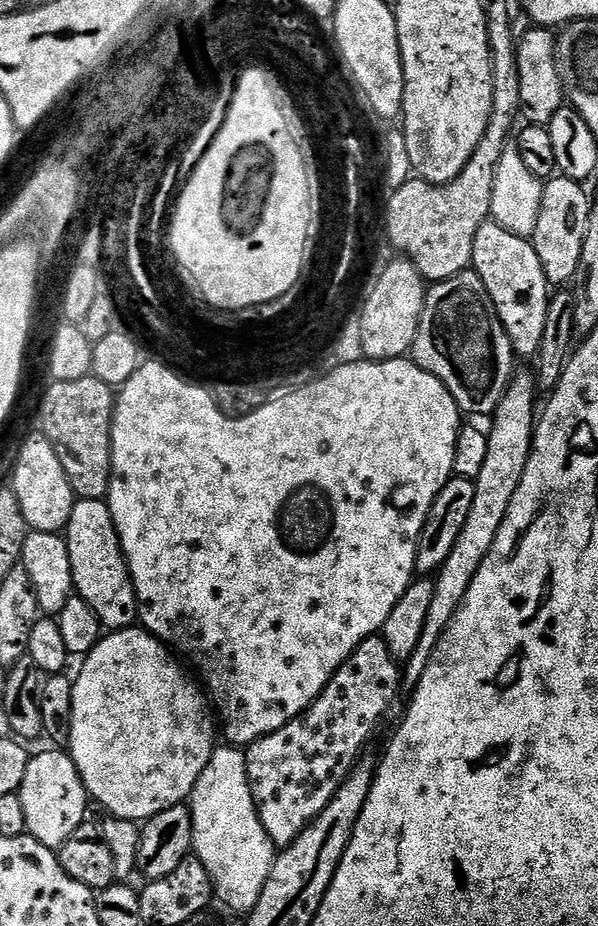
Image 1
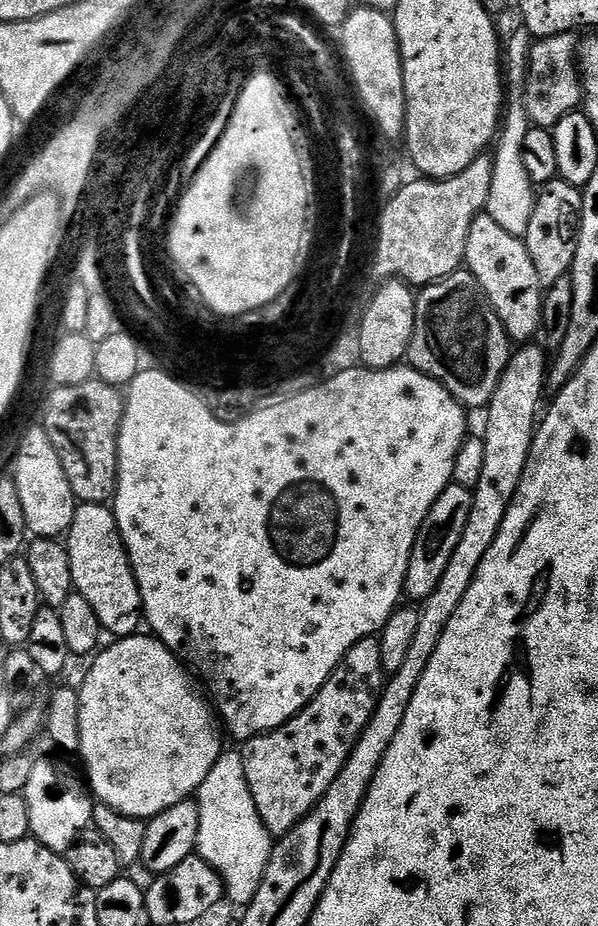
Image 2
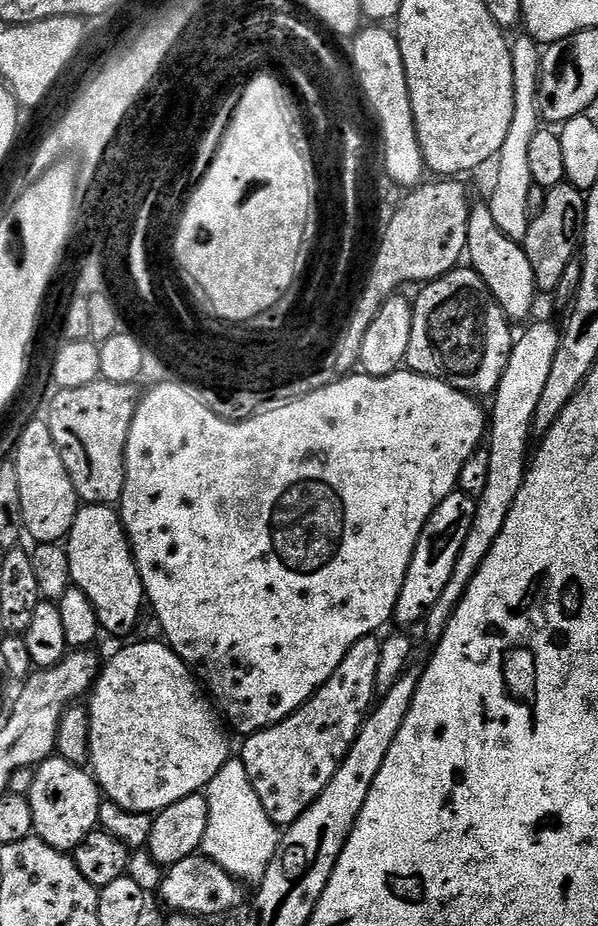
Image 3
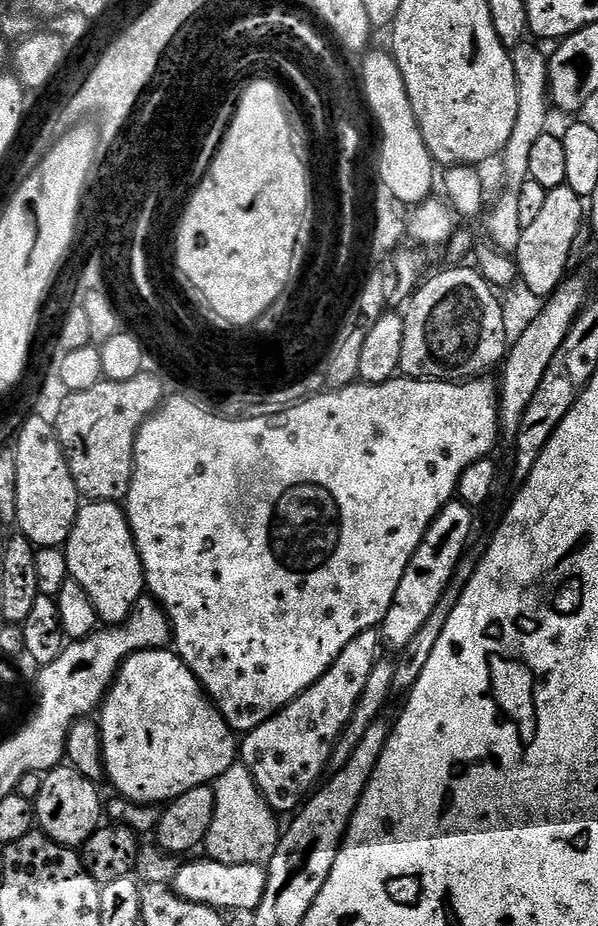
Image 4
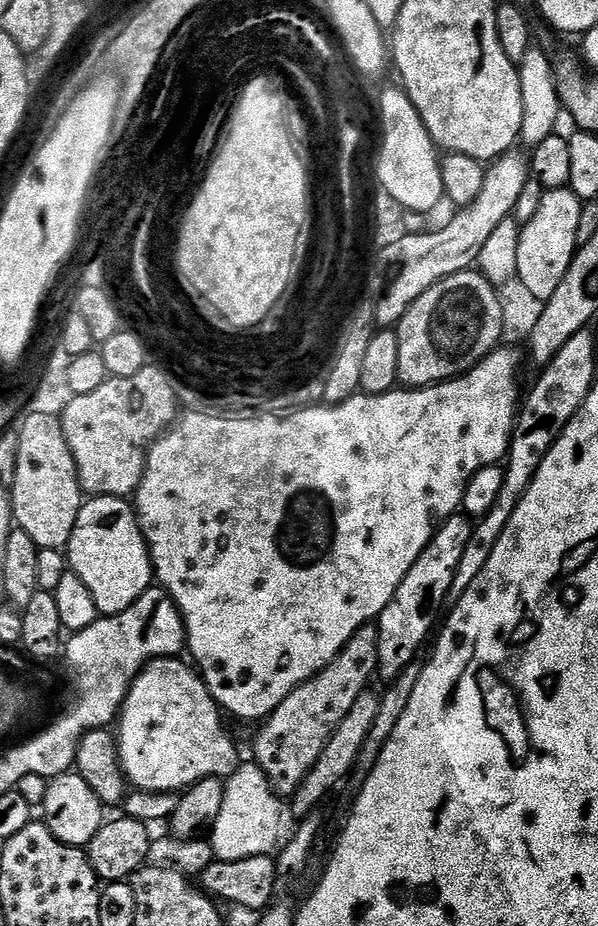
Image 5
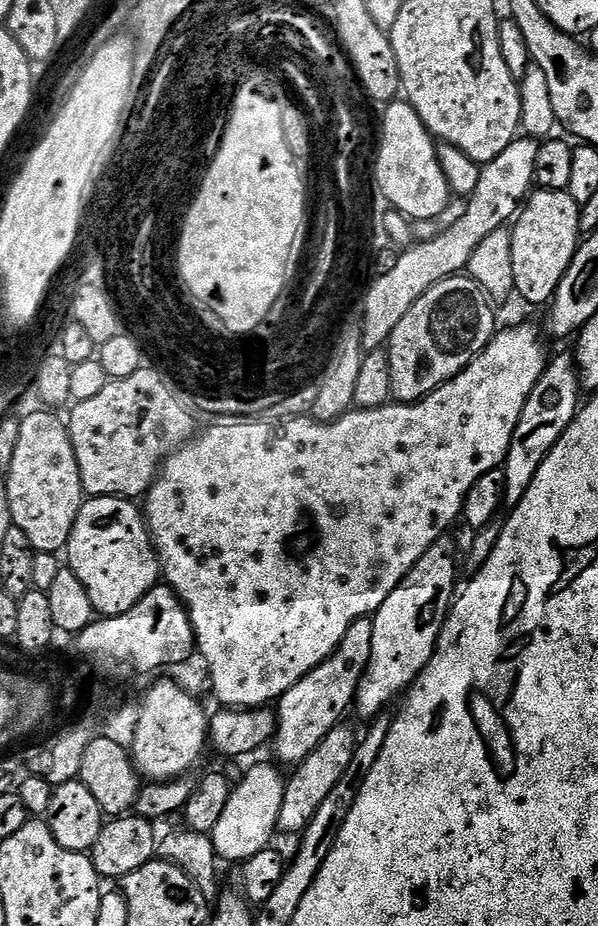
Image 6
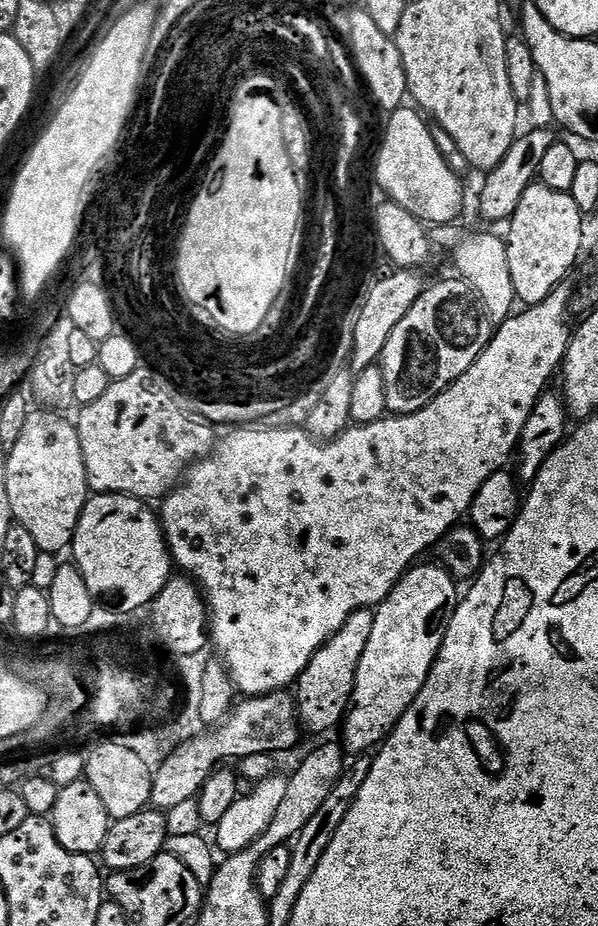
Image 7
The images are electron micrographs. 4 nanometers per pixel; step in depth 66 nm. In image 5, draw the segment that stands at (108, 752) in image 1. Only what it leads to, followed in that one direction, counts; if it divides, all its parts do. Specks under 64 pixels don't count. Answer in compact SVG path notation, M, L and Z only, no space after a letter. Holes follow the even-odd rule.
M165 658L153 660L146 665L129 688L124 707L118 712L120 766L124 769L127 783L141 792L180 794L197 784L199 780L215 776L227 778L242 763L242 757L236 753L235 742L228 737L228 732L224 729L225 717L220 705L216 703L216 699L212 697L199 675L182 661L180 658Z

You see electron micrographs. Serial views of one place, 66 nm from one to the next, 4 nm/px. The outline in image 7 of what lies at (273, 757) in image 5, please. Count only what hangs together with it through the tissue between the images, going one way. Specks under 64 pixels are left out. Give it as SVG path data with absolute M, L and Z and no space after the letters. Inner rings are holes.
M363 608L350 618L327 642L310 658L306 670L294 685L296 709L300 711L300 723L312 732L328 732L331 728L341 727L348 703L352 700L354 682L358 678L358 664L362 662L362 654L366 651L366 642L370 642L370 634L374 630L375 611Z

